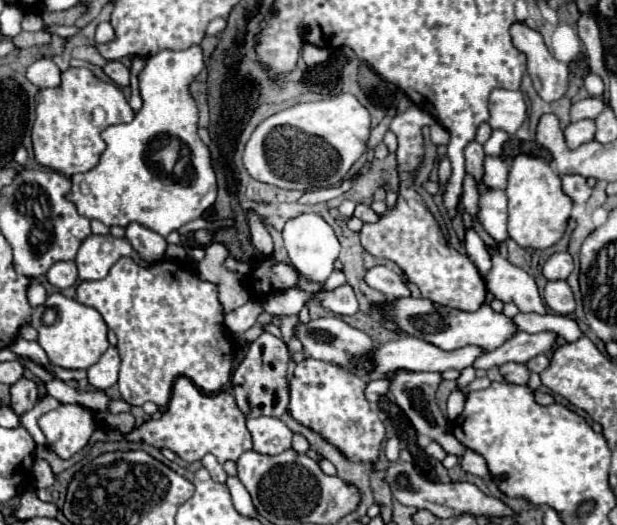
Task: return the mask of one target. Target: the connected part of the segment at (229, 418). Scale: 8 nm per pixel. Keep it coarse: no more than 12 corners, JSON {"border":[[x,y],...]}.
{"border":[[174,384],[160,420],[126,434],[186,462],[252,448],[230,392]]}

